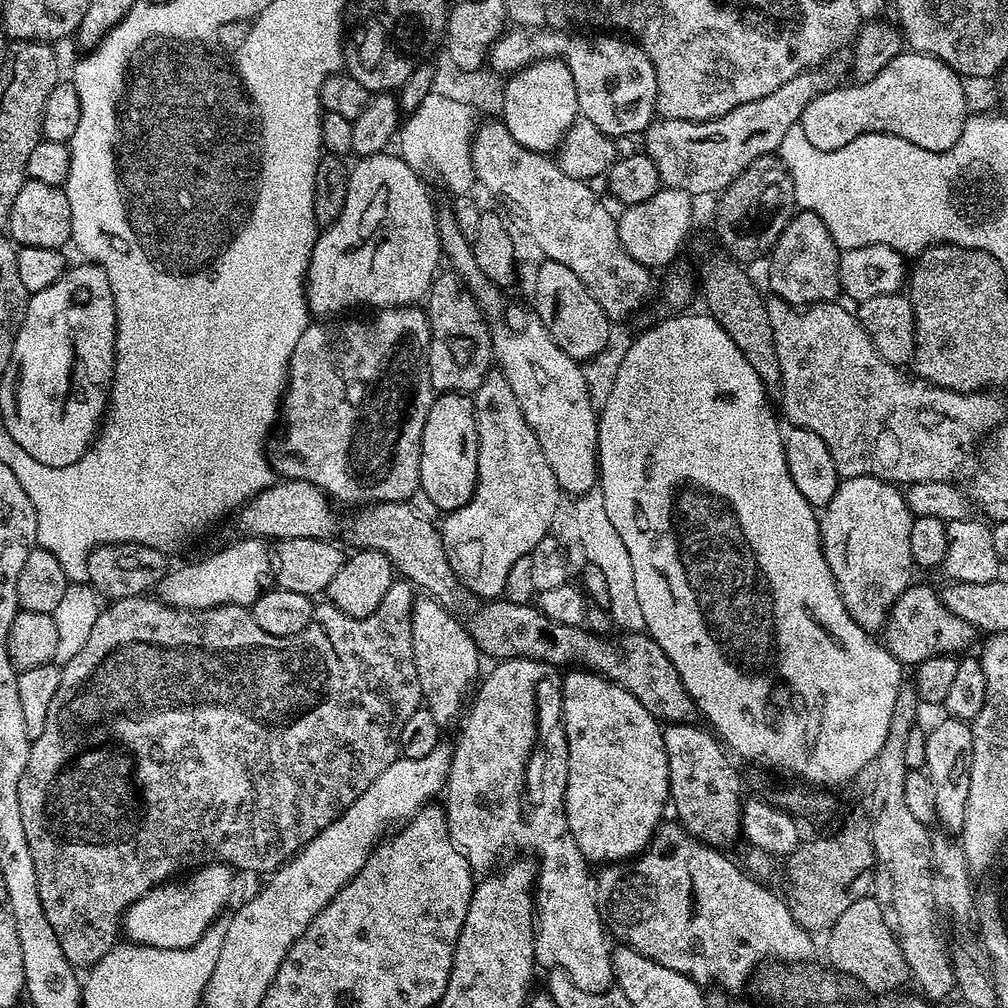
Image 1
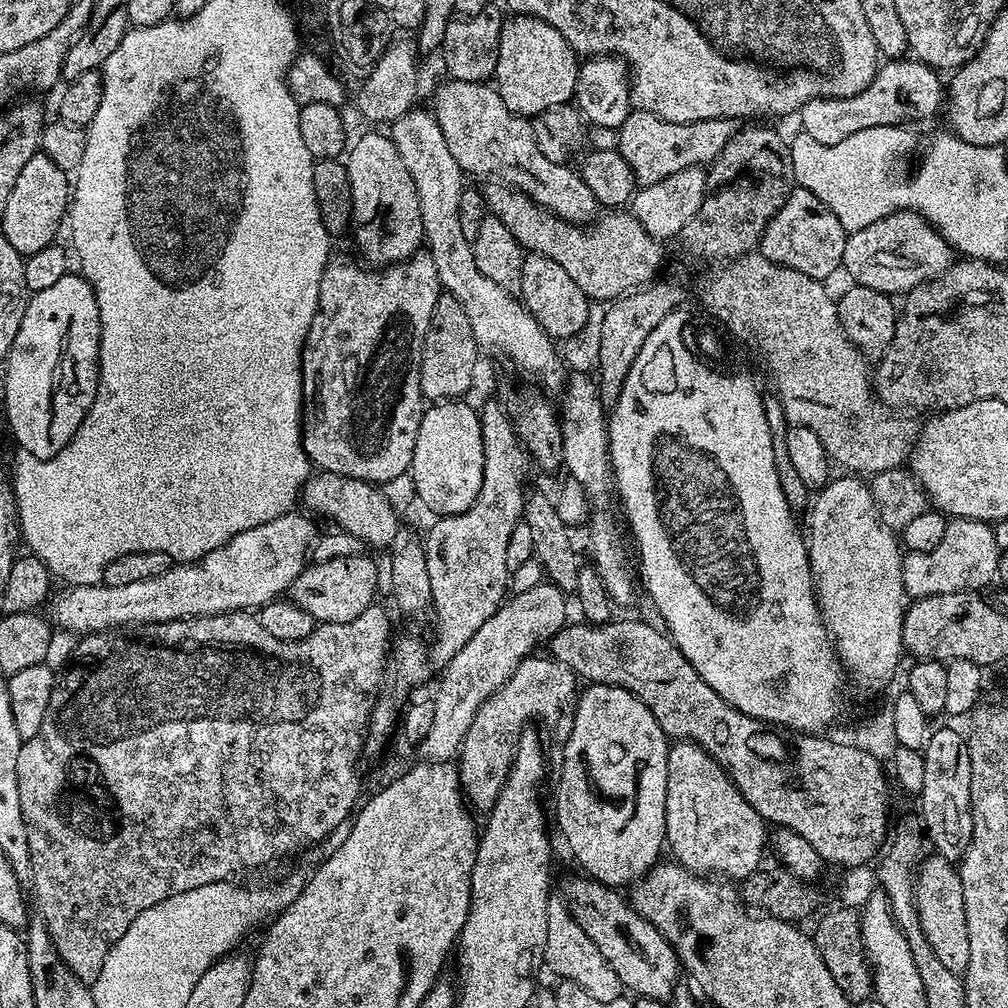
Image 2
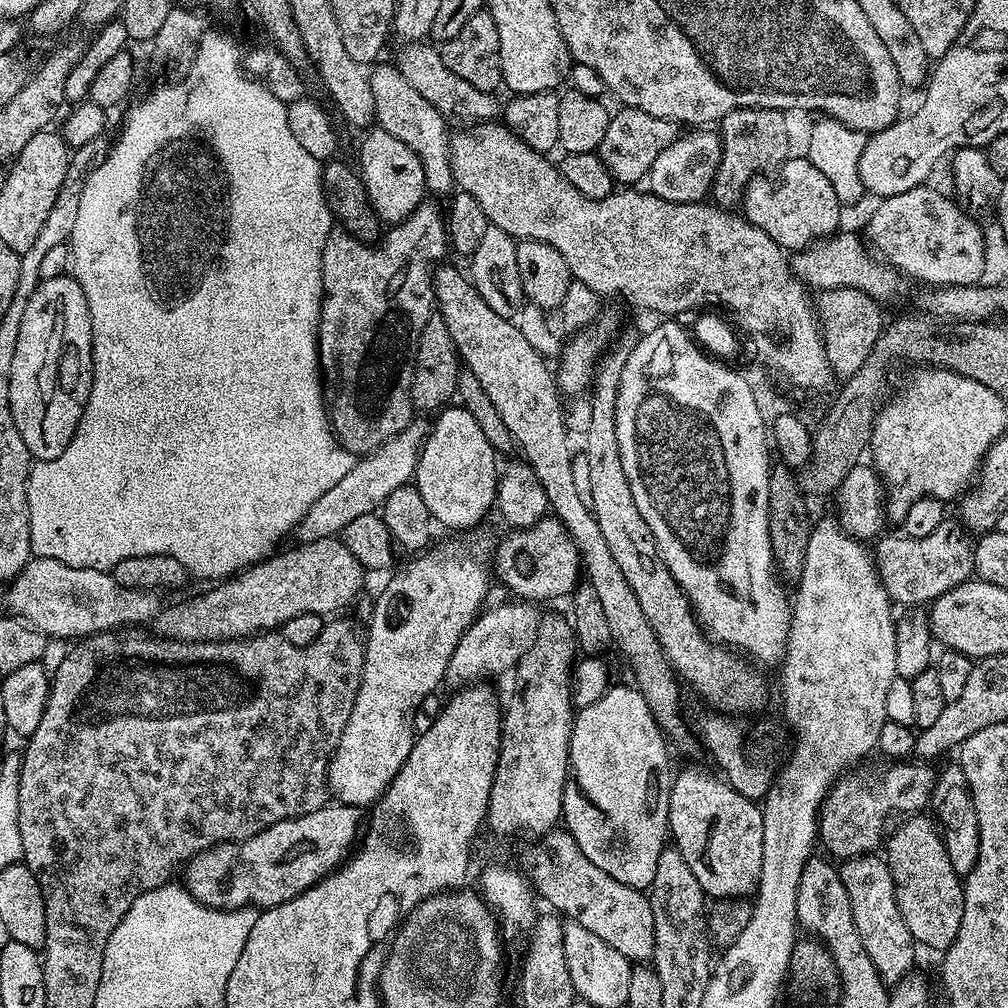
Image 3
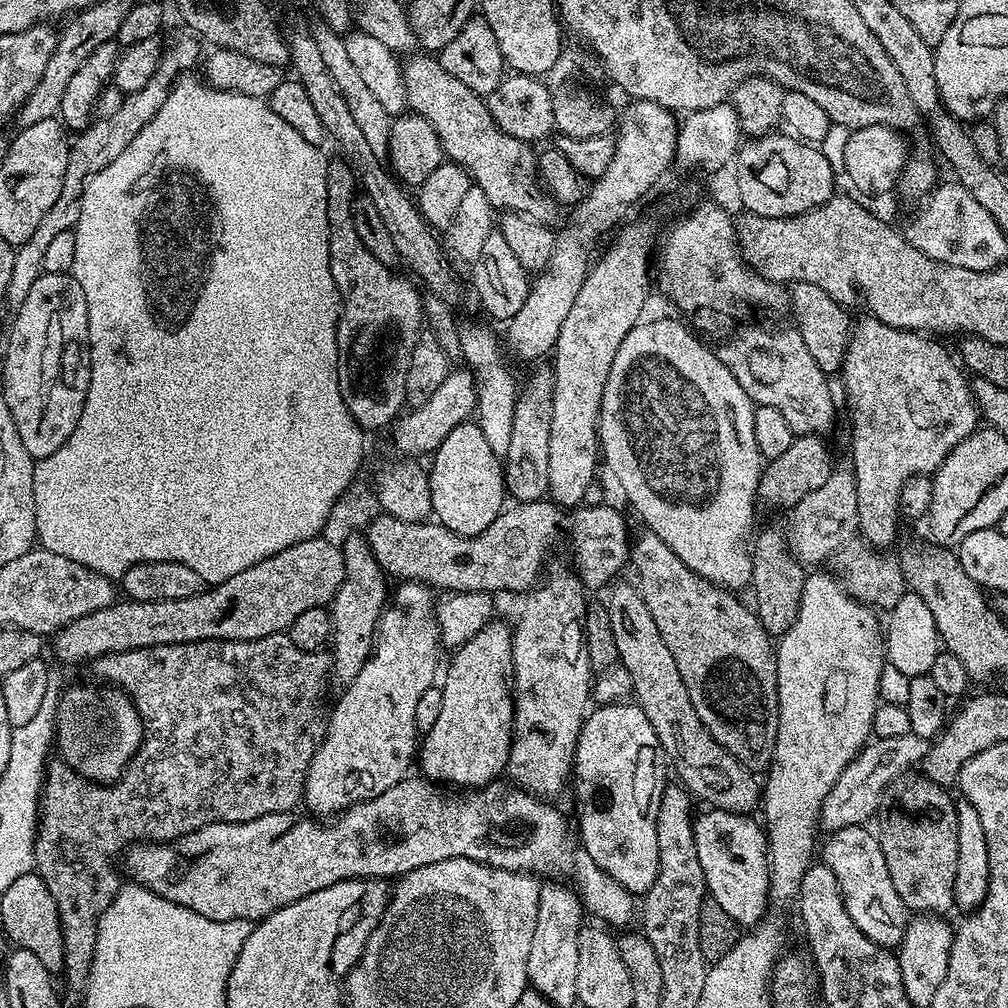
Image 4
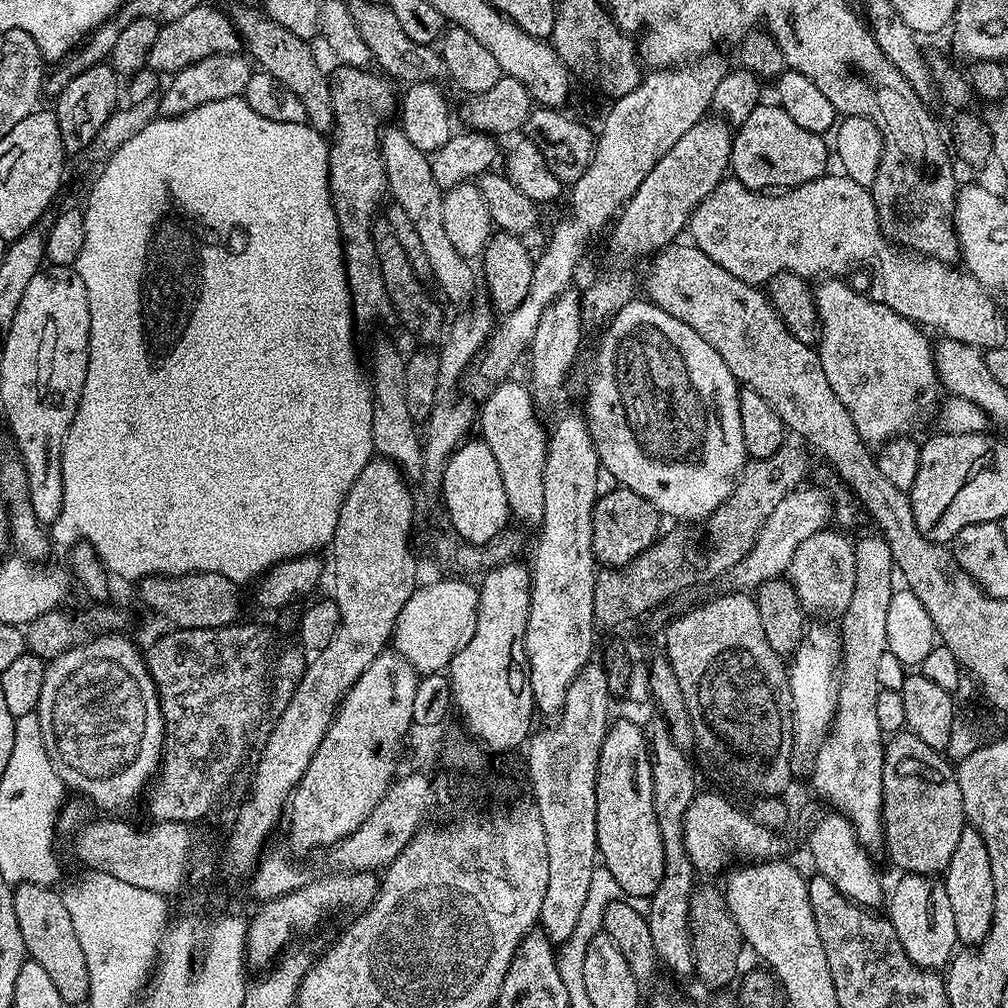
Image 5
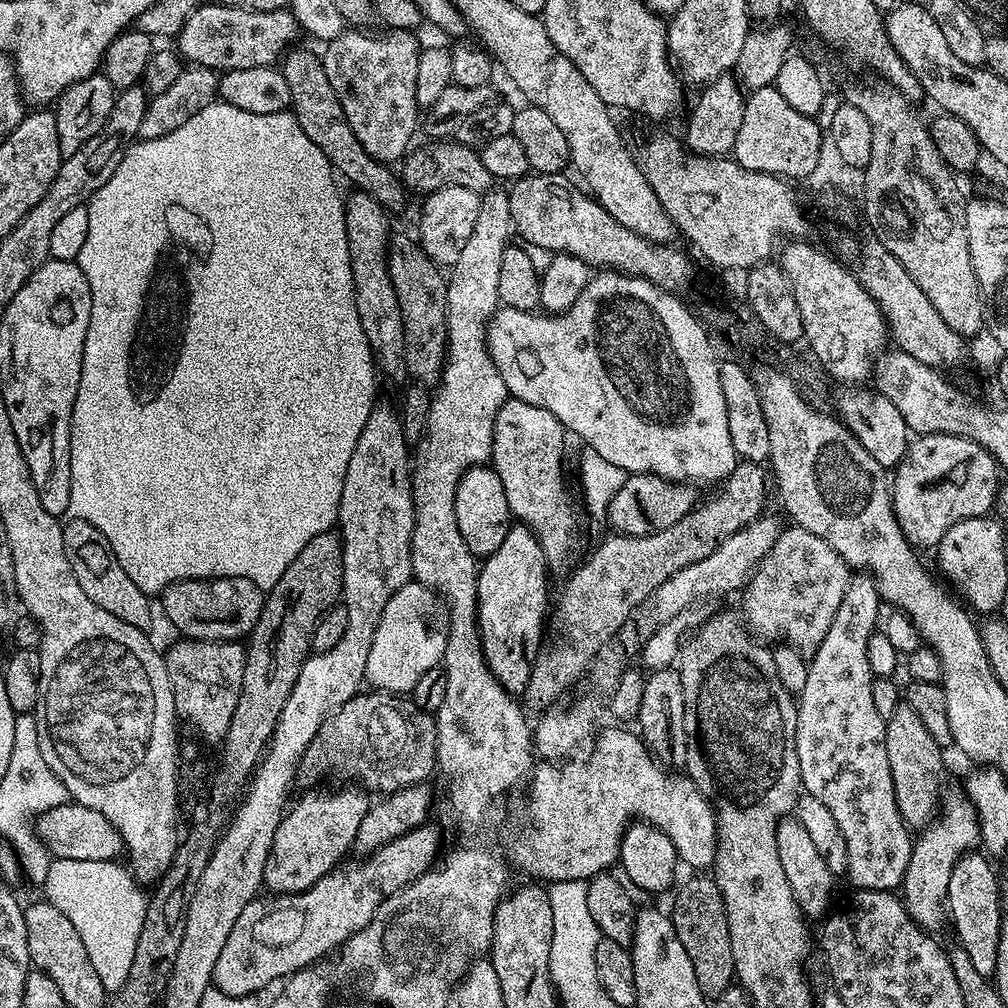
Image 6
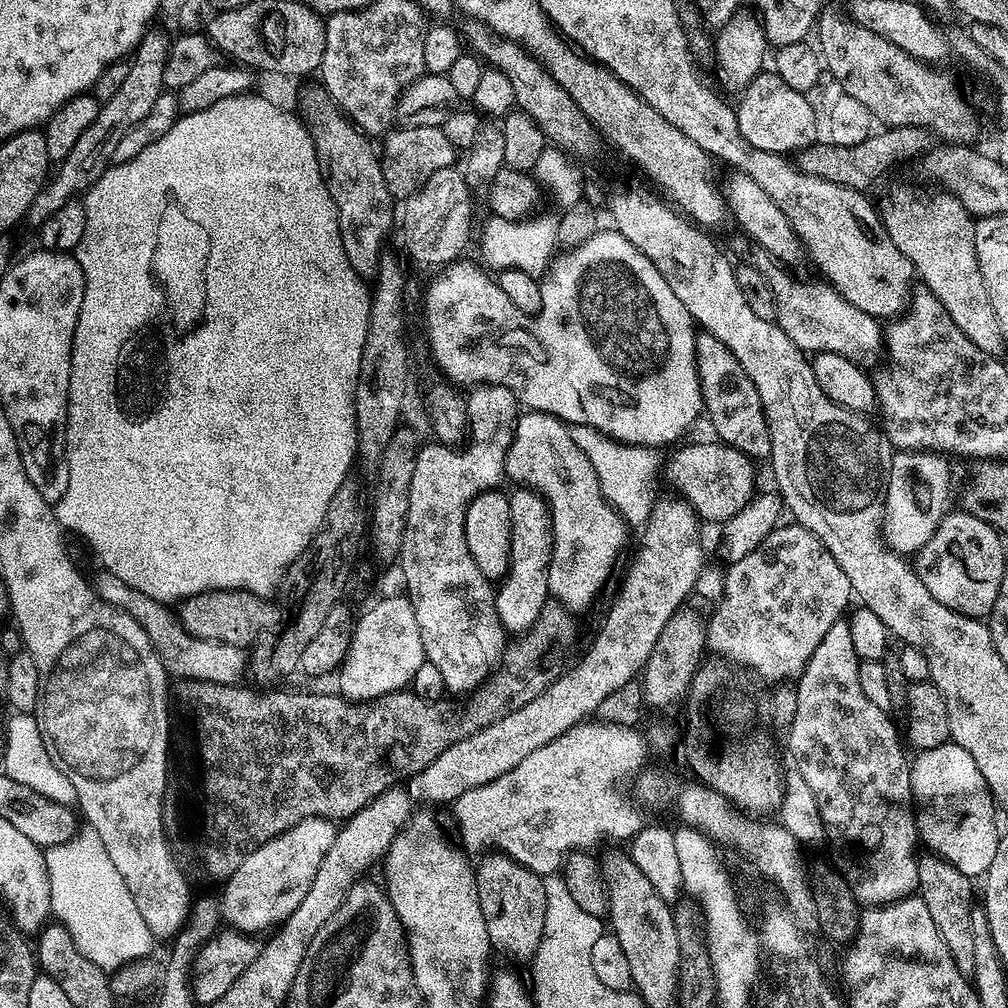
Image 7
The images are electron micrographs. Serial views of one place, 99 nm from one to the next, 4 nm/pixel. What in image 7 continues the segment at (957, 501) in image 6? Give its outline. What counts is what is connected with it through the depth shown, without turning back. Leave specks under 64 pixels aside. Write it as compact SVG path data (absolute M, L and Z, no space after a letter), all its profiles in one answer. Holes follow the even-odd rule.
M896 450L893 451L890 470L888 471L888 489L884 507L884 538L889 547L901 554L915 554L938 530L944 517L953 511L952 504L952 468L948 465L949 457L929 450Z

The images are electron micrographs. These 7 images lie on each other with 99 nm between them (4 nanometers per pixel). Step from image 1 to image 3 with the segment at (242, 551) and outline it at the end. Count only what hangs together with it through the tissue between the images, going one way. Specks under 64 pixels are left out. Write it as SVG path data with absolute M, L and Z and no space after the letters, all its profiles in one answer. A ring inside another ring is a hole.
M420 418L413 419L412 423L406 426L406 430L390 438L381 448L361 455L353 463L350 474L346 474L342 482L334 485L334 490L326 490L326 494L322 494L322 498L318 498L314 506L310 506L298 529L299 541L308 543L327 536L336 536L343 532L346 525L354 522L354 518L383 509L386 498L390 498L394 490L405 487L415 477L420 450L428 430L427 423L423 424ZM41 556L29 560L28 565L17 574L7 588L8 604L16 611L13 613L24 623L31 624L33 628L43 632L45 636L61 642L95 636L98 632L120 630L125 626L138 626L140 622L148 621L149 623L162 610L162 603L160 604L159 595L156 592L118 586L118 582L114 582L111 571L99 572L93 568L75 568L66 566L66 562Z

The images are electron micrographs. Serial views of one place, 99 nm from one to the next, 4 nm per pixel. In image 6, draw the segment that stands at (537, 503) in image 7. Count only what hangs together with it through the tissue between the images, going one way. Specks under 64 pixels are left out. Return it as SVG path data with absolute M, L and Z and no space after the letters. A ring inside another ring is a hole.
M516 522L509 527L506 538L502 538L502 546L487 556L476 573L476 625L480 628L480 648L484 651L484 661L488 663L492 675L509 694L523 693L536 653L542 648L540 634L544 630L544 611L550 608L548 571L550 565L536 534L524 523Z

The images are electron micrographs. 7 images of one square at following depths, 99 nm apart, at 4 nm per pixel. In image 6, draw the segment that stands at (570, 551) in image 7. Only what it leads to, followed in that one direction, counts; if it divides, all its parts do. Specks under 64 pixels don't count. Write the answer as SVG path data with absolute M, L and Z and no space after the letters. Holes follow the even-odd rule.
M516 397L505 400L495 416L491 467L502 481L509 513L536 534L544 556L552 566L562 563L567 558L568 551L572 548L576 518L563 480L566 438L568 439L566 430L554 418L554 414L550 414L545 408L522 402Z

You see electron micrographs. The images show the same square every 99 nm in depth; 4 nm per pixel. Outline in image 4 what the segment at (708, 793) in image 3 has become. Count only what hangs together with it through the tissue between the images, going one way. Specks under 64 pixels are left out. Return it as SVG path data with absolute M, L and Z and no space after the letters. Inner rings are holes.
M721 808L704 811L708 812L702 813L701 816L699 813L693 819L692 825L694 826L694 842L698 846L698 862L702 862L702 874L707 895L714 902L718 902L718 906L722 906L722 910L726 910L726 914L730 914L730 918L734 918L736 925L755 926L765 919L767 912L764 911L770 908L767 835L757 821L756 824L752 821L751 815L743 812L727 812Z

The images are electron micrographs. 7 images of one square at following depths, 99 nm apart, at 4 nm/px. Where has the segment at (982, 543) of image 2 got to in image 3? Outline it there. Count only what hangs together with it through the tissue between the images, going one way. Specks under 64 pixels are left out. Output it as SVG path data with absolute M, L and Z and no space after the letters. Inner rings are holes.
M946 518L934 534L926 538L881 535L874 544L874 559L880 580L888 596L897 605L928 606L954 586L973 579L976 570L976 550L971 535L955 519Z

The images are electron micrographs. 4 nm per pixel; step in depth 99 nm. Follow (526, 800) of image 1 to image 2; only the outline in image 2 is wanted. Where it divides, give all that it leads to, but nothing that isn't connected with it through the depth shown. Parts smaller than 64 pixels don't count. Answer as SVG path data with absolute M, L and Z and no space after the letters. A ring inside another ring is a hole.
M533 654L523 660L505 684L493 696L486 698L486 702L482 702L478 714L474 714L474 722L470 722L470 730L466 730L466 738L460 744L460 787L464 789L467 803L477 813L487 813L494 806L512 768L520 735L526 730L527 724L524 723L531 716L545 716L548 720L556 720L560 716L564 726L568 726L576 713L572 692L564 688L564 684L577 683L576 673L557 660L540 655ZM552 898L548 901L548 913L546 914L546 946L544 947L544 964L560 980L574 982L590 998L598 998L598 1002L614 1002L625 991L624 984L614 974L610 962L602 958L598 946L590 942L586 930L578 926L578 922L572 916L567 903L560 898Z

